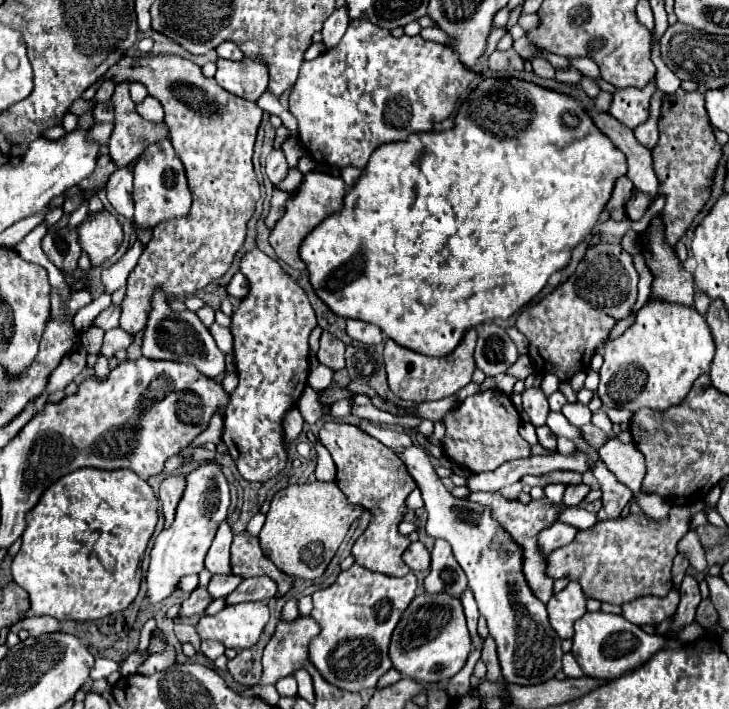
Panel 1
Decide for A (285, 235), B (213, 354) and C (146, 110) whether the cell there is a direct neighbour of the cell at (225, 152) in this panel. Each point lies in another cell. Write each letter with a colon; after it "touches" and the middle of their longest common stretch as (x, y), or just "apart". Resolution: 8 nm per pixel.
A: apart
B: touches (150, 304)
C: touches (160, 105)

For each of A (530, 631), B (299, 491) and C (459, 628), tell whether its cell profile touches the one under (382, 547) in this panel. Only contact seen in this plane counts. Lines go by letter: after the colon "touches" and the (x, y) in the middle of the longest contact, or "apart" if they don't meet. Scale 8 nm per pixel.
A: touches (406, 469)
B: touches (347, 497)
C: apart

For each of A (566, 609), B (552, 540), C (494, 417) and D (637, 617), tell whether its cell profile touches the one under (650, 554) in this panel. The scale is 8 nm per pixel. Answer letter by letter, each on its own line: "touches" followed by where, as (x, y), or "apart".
A: touches (580, 585)
B: touches (564, 544)
C: apart
D: touches (646, 596)

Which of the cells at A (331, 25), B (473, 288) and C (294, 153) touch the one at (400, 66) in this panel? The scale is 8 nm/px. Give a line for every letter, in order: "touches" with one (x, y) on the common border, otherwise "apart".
A: touches (339, 39)
B: touches (394, 142)
C: touches (302, 143)

